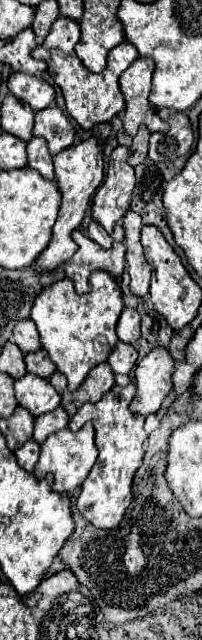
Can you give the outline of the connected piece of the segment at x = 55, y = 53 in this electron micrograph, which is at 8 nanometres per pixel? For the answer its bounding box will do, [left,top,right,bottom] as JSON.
[32,17,138,129]

